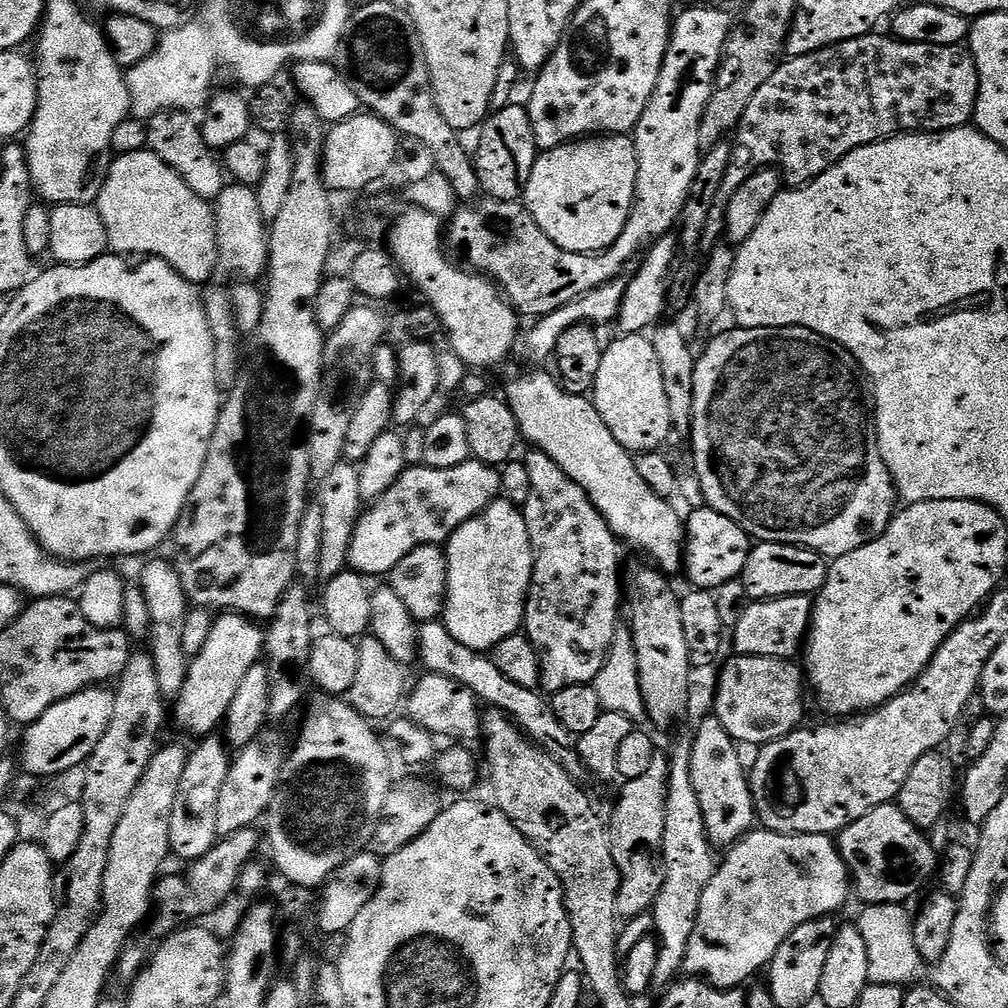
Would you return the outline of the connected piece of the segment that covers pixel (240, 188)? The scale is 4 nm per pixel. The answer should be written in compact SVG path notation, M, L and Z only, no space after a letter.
M229 183L220 191L214 201L216 214L216 245L218 264L240 282L256 282L268 271L268 230L269 225L258 210L258 198L254 188L245 184Z

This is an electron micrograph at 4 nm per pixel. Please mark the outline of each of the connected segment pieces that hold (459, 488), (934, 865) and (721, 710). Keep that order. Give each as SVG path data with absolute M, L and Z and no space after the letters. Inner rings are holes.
M469 458L453 468L408 466L394 486L359 515L350 538L348 564L365 578L387 577L418 546L443 545L471 516L501 495L500 474L491 464Z
M895 803L883 804L866 818L858 818L849 828L844 829L838 836L840 856L846 862L851 887L864 899L865 905L870 904L904 904L911 896L916 896L924 888L928 879L933 879L938 868L938 853L931 848L929 837L921 829L906 818L906 814Z
M736 654L733 657L733 660L723 661L724 669L716 684L714 719L737 745L763 746L796 731L805 723L806 676L799 663L761 656Z

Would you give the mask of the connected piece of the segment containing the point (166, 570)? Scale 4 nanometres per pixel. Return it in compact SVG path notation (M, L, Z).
M164 560L150 561L138 580L138 586L146 594L146 602L150 605L150 651L154 670L158 674L158 686L165 698L175 698L186 682L190 663L190 658L182 650L182 626L190 607L188 596L182 590L175 563L169 561L168 564Z

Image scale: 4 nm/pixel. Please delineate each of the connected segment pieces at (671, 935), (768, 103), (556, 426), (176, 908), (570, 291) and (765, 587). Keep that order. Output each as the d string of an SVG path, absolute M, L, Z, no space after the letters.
M691 739L678 741L670 756L666 794L666 834L662 838L664 885L650 910L656 920L655 935L658 937L660 949L658 970L654 970L652 982L657 989L660 987L660 990L667 989L677 979L676 971L685 967L688 943L696 929L702 894L706 886L710 886L718 863L714 845L708 839L706 822L702 818L698 790L694 790L694 778L690 778Z
M869 34L859 36L858 38L850 38L843 40L837 44L831 44L829 48L823 48L817 52L811 52L805 56L793 56L785 59L781 63L778 70L774 70L774 74L770 74L764 85L758 86L758 94L754 94L750 106L746 106L746 114L742 114L740 119L740 127L734 133L734 143L732 144L732 157L730 158L730 166L726 170L726 178L722 181L722 187L718 190L718 195L714 198L714 206L710 206L710 218L706 218L706 230L700 234L700 243L705 249L711 250L717 247L719 236L725 235L724 215L730 206L730 198L734 198L734 194L738 190L738 186L742 186L742 182L746 182L746 178L750 178L755 172L765 170L775 170L780 173L783 183L789 189L803 188L812 180L817 180L826 170L830 170L842 158L846 158L846 154L850 154L854 150L858 150L862 146L870 146L877 144L880 140L888 140L891 136L899 136L901 134L911 134L914 132L949 132L955 128L962 128L973 123L976 115L976 99L978 98L978 86L980 79L978 78L978 66L974 62L971 52L964 46L930 46L929 44L914 44L905 40L898 40L891 34L885 36L876 36L877 34Z
M536 372L533 376L516 376L509 382L506 399L520 427L521 437L525 441L529 440L535 451L544 452L550 458L554 458L554 462L562 466L564 473L574 482L578 482L578 486L582 486L582 490L588 495L590 502L594 502L610 530L625 545L633 544L638 551L653 556L656 559L653 560L655 567L665 574L673 574L672 572L679 569L681 571L686 553L686 528L682 523L682 516L668 505L671 503L665 497L654 494L654 490L646 486L642 474L638 474L633 453L625 450L618 438L610 434L610 426L602 422L602 414L598 414L591 399L565 391L561 381L555 375L552 376Z
M255 827L243 828L234 834L217 839L216 845L202 858L187 865L185 876L172 876L164 884L164 893L158 896L158 911L151 917L152 932L156 938L171 936L178 928L191 925L199 916L208 916L216 912L236 892L243 868L254 860L259 848L262 848L262 836Z
M688 8L673 19L672 36L654 94L634 129L634 202L622 234L607 250L595 254L562 250L541 232L523 203L484 198L460 206L452 221L447 221L442 236L447 251L453 257L468 256L467 267L495 281L521 317L549 316L611 280L621 279L624 267L636 255L637 259L680 223L702 155L698 126L716 87L716 67L733 23L734 16L720 8Z
M757 543L748 555L748 561L744 567L744 573L738 577L745 586L745 594L749 601L773 600L774 598L786 598L787 596L812 596L819 593L828 578L830 564L819 552L802 548L799 544L762 544Z

